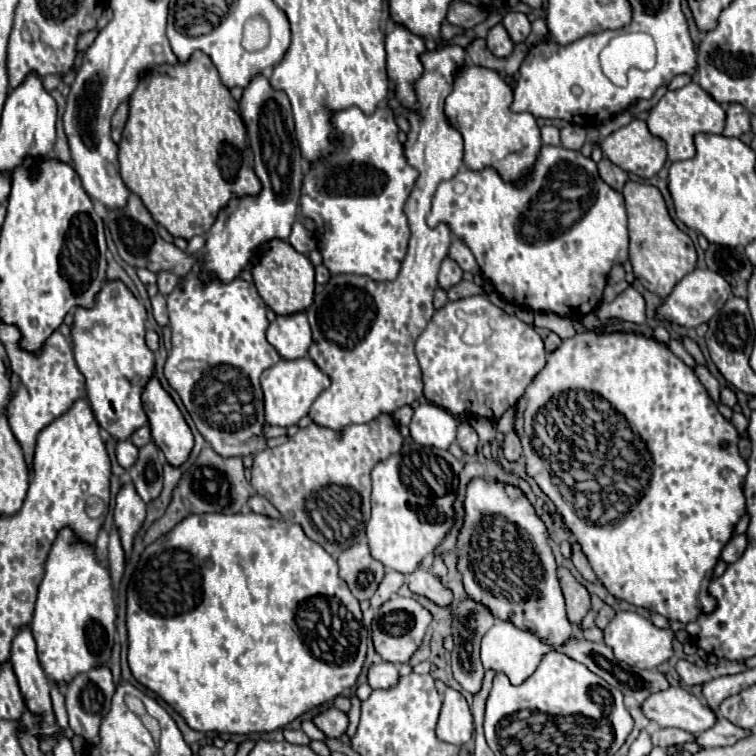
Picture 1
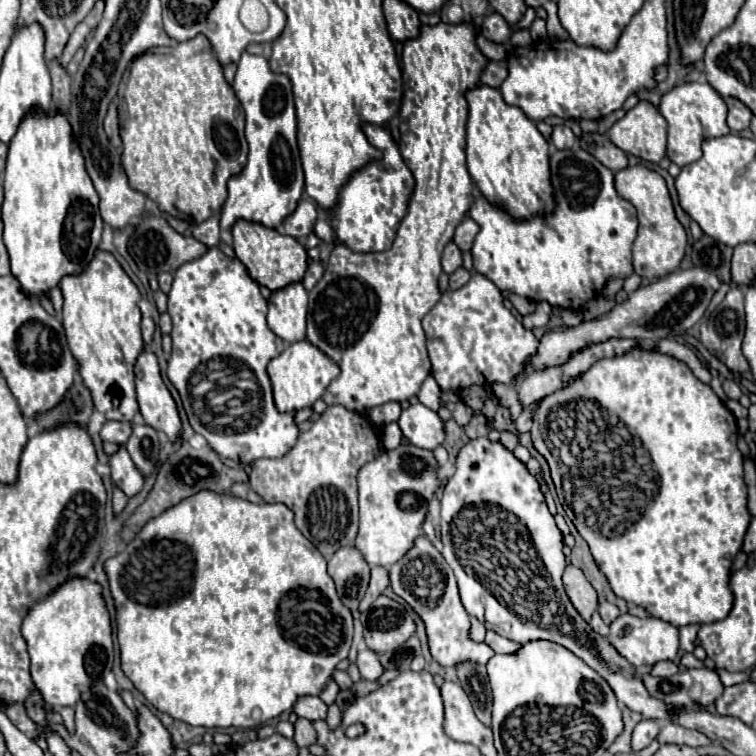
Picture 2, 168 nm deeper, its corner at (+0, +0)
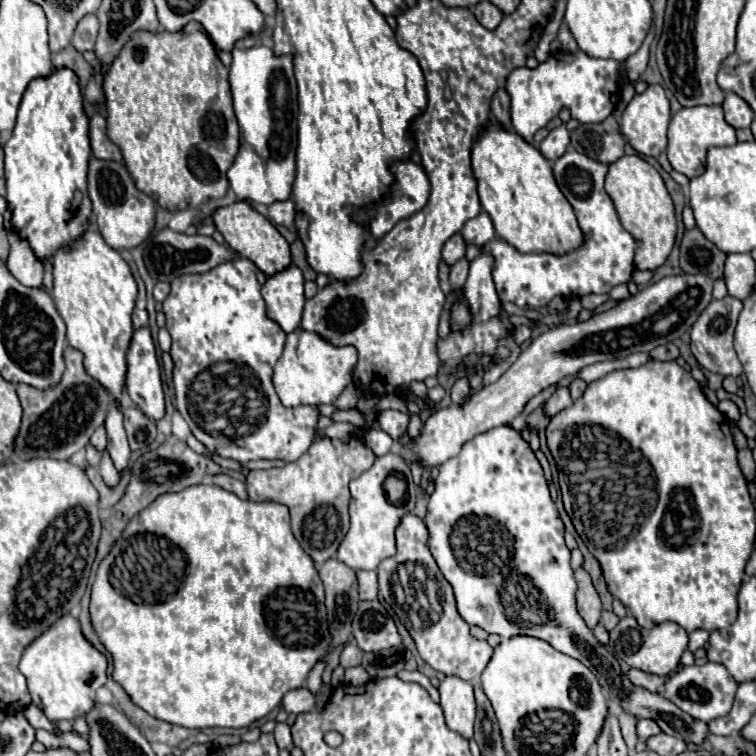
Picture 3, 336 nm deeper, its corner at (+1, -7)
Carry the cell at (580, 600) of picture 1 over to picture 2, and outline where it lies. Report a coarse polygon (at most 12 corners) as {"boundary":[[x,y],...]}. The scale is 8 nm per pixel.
{"boundary":[[577,566],[563,574],[565,592],[585,620],[597,610],[597,592]]}

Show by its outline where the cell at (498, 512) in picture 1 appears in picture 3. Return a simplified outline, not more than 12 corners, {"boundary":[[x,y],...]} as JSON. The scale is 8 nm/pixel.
{"boundary":[[506,425],[442,463],[432,557],[468,625],[590,667],[610,703],[702,743],[578,615],[564,523]]}

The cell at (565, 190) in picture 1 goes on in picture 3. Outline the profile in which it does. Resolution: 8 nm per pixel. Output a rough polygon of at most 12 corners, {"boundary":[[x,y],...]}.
{"boundary":[[578,151],[554,163],[584,241],[564,255],[520,253],[500,237],[500,301],[610,293],[632,279],[638,241],[604,189],[606,165]]}

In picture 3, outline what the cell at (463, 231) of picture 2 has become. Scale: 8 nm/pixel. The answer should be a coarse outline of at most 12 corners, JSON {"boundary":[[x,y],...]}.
{"boundary":[[488,213],[462,227],[466,245],[482,247],[496,233]]}

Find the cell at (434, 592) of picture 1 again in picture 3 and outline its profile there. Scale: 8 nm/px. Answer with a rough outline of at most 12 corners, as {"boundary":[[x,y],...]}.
{"boundary":[[404,515],[398,553],[378,567],[432,669],[470,683],[492,657],[460,617],[428,549]]}

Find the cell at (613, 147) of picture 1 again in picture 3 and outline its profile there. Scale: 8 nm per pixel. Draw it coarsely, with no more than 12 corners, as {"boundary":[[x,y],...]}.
{"boundary":[[660,85],[634,95],[620,133],[632,149],[658,157],[666,149],[670,105]]}

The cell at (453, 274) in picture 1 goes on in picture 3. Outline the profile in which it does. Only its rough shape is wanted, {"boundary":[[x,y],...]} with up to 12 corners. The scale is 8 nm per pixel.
{"boundary":[[460,233],[446,241],[442,259],[454,265],[464,257],[466,245]]}

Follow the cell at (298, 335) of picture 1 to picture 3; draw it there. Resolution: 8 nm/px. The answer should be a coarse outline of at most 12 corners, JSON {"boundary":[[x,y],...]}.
{"boundary":[[296,265],[262,287],[266,311],[284,333],[300,327],[304,277]]}

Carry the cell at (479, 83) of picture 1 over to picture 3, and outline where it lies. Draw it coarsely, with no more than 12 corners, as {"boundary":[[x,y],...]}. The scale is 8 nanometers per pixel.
{"boundary":[[488,121],[472,147],[484,211],[520,253],[582,243],[548,159]]}

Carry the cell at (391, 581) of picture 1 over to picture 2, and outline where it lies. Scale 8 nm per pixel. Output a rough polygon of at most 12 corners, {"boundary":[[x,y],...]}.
{"boundary":[[383,566],[371,568],[371,580],[359,610],[389,586],[389,572]]}

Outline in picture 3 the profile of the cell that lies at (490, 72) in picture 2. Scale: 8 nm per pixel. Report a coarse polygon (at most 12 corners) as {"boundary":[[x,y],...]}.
{"boundary":[[498,89],[492,95],[492,115],[512,129],[508,115],[508,93]]}

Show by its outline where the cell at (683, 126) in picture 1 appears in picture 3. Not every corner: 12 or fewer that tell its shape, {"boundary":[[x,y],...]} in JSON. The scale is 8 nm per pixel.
{"boundary":[[722,105],[682,107],[668,127],[668,161],[694,177],[708,147],[734,145]]}

